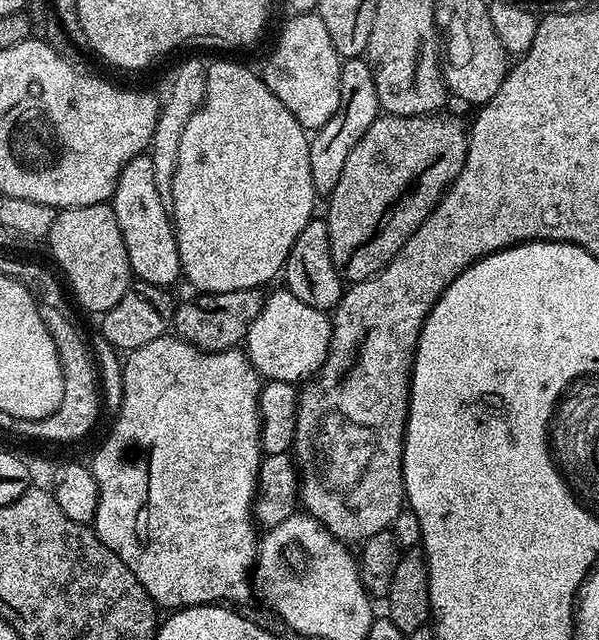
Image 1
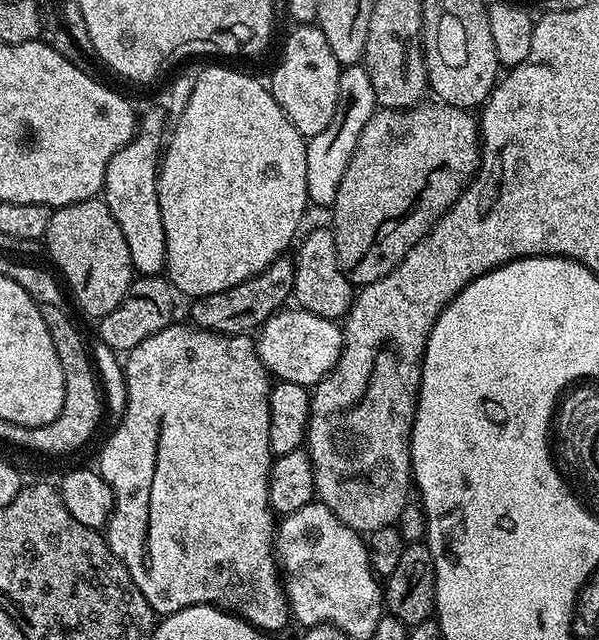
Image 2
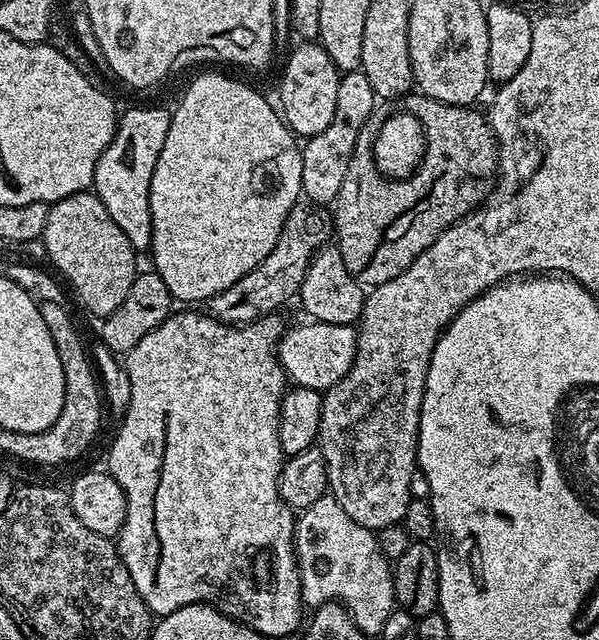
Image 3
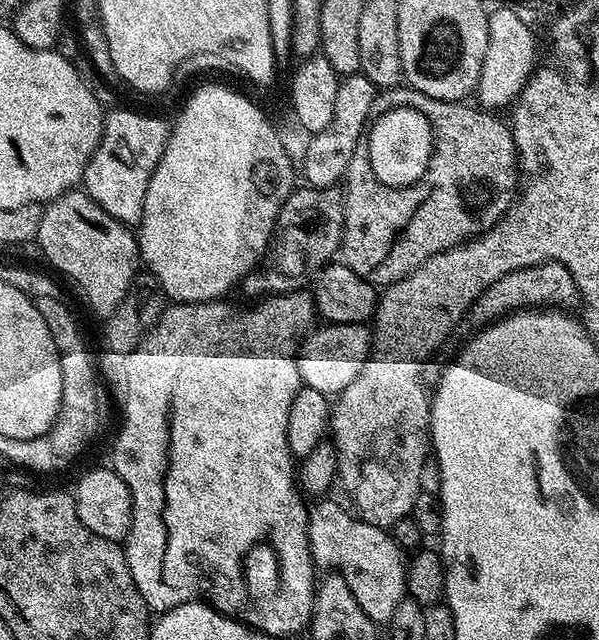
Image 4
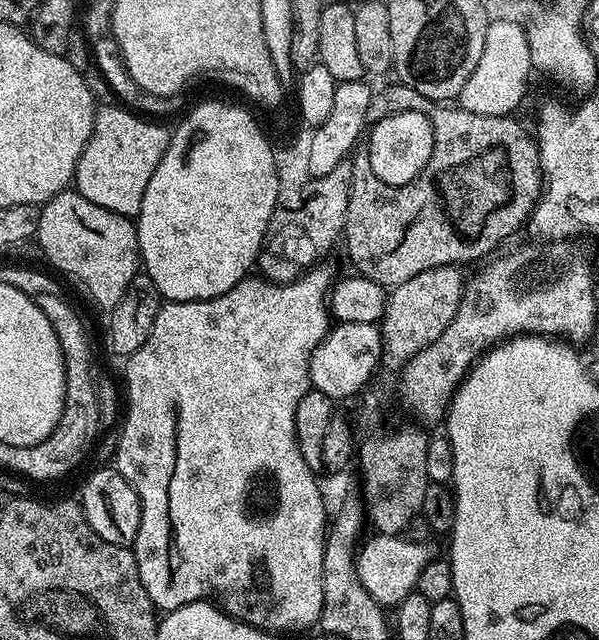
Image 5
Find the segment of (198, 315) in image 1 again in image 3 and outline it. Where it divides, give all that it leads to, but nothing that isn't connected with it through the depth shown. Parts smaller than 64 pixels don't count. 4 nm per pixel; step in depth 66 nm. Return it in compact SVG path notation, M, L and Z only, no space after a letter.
M297 202L293 206L288 220L282 226L282 234L274 250L270 250L270 254L266 254L266 258L262 258L262 262L257 268L250 270L250 274L238 278L234 286L230 286L222 294L210 297L206 301L207 315L214 320L221 320L224 324L253 324L263 316L279 313L279 308L287 300L295 301L299 297L302 278L306 278L306 270L313 256L330 240L329 229L327 232L320 228L320 220L311 210L313 211L304 202Z

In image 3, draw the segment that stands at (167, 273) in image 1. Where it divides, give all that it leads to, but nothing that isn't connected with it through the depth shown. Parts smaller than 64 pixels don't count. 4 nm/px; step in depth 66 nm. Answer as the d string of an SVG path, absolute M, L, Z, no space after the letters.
M128 108L119 113L116 122L116 133L110 142L110 146L106 146L106 150L102 150L102 158L98 158L98 166L94 170L94 178L92 179L92 188L96 197L102 202L102 206L106 206L106 214L110 214L110 218L114 218L114 222L118 222L118 226L126 234L126 238L130 238L133 248L137 250L148 250L152 246L152 223L150 222L150 182L154 178L154 166L158 166L158 154L162 154L162 146L166 142L166 130L170 130L170 122L172 121L172 112L164 108Z

